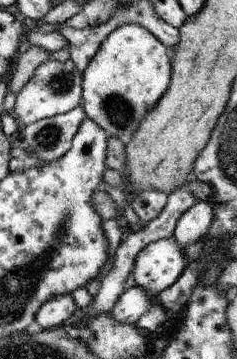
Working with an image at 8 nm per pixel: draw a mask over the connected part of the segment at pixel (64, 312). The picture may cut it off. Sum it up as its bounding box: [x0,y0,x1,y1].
[35,295,77,330]

